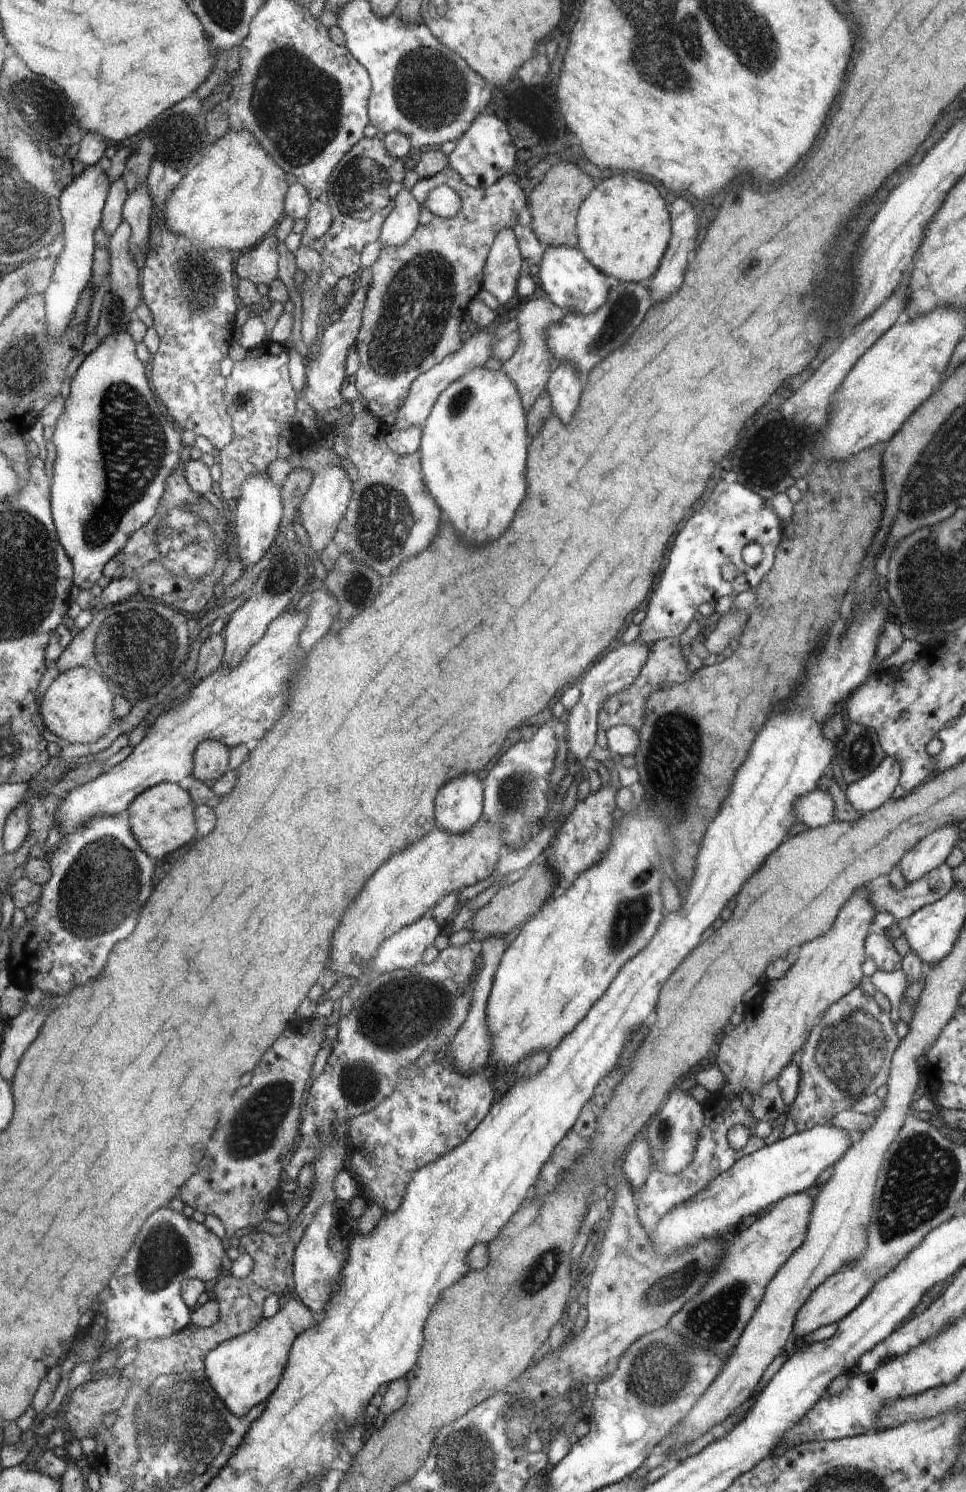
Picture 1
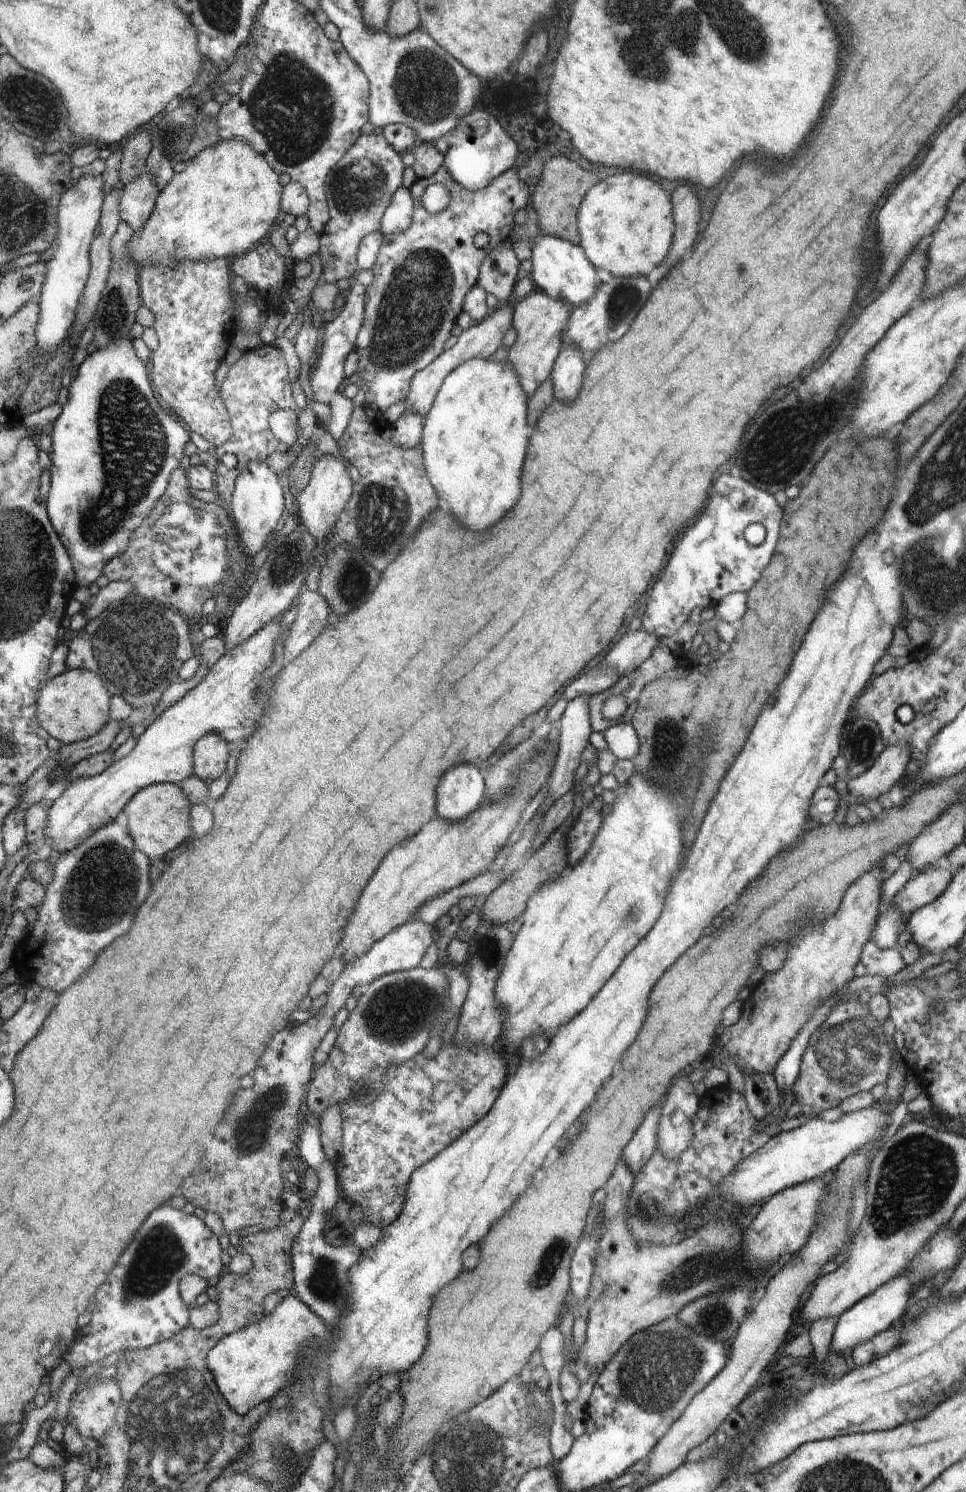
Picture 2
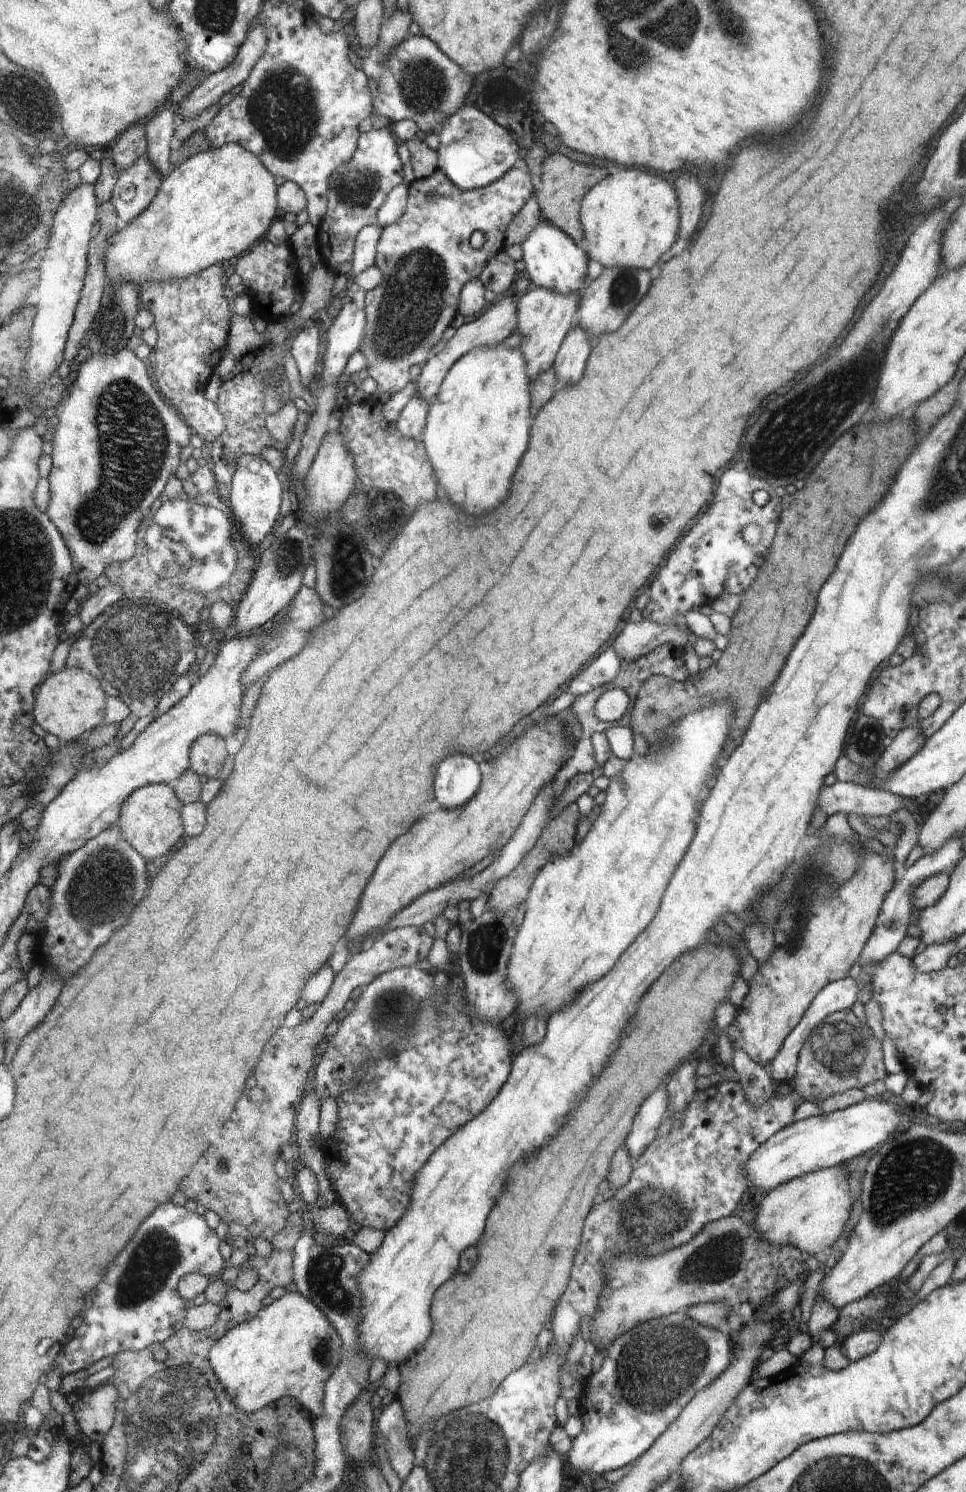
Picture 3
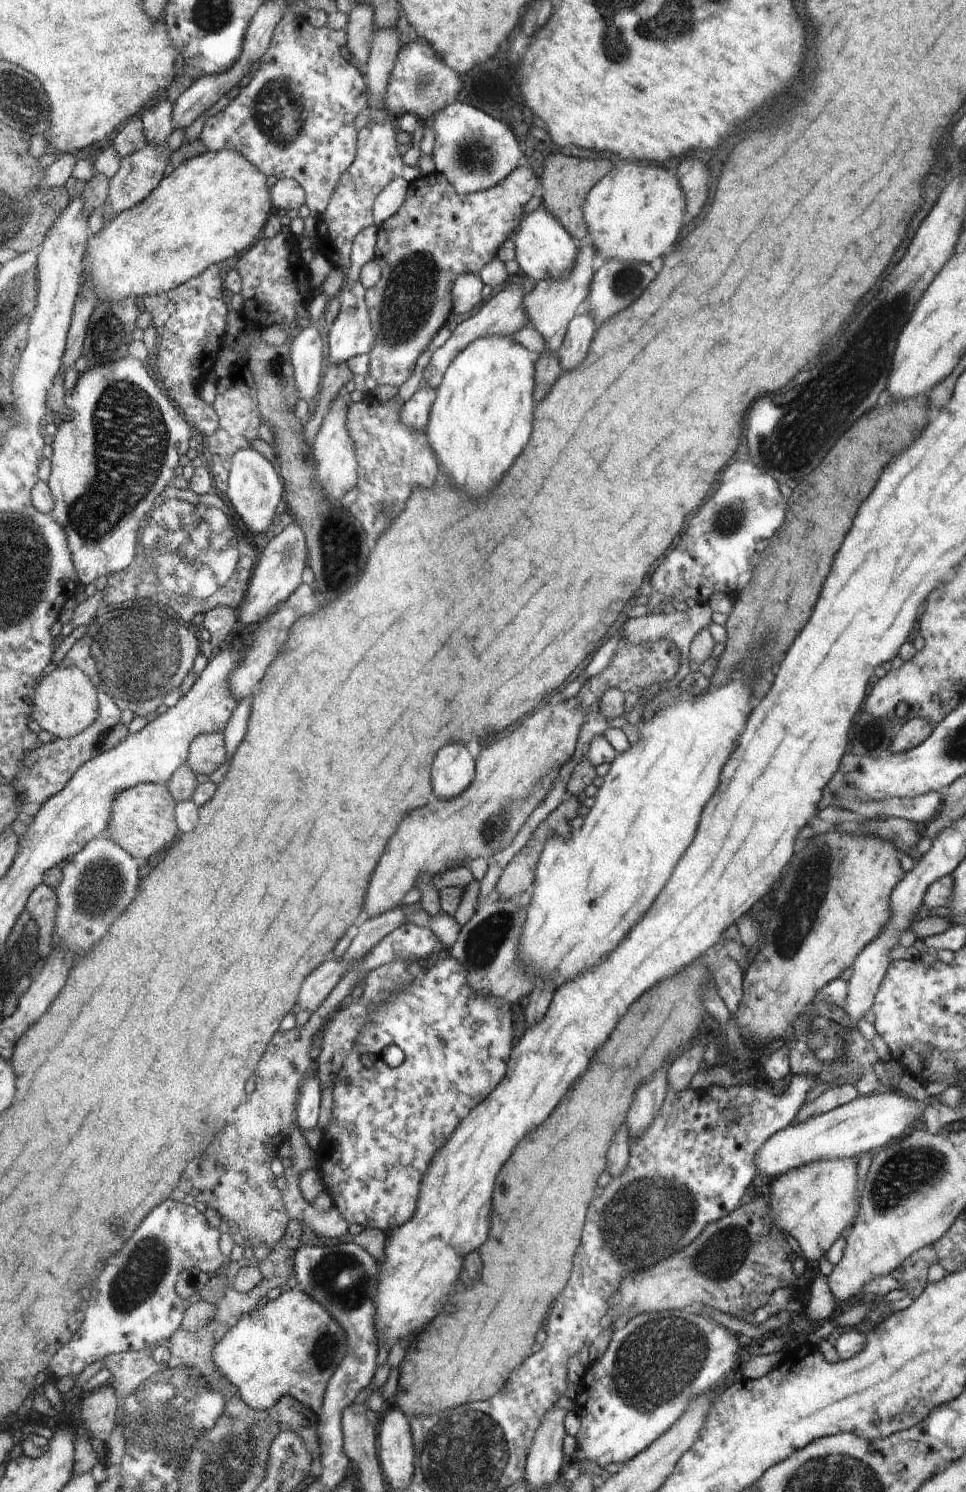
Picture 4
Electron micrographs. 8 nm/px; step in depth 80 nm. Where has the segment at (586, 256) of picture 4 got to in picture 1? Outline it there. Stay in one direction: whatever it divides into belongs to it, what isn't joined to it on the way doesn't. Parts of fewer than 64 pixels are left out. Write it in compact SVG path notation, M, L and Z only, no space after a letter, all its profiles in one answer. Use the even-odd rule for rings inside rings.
M546 299L530 300L517 314L516 320L519 322L521 346L509 361L502 363L500 370L507 374L517 387L518 394L521 395L522 406L527 412L538 401L540 395L546 391L549 374L552 372L551 354L545 341L545 330L550 328L553 322L558 322L566 315L562 307L548 304Z

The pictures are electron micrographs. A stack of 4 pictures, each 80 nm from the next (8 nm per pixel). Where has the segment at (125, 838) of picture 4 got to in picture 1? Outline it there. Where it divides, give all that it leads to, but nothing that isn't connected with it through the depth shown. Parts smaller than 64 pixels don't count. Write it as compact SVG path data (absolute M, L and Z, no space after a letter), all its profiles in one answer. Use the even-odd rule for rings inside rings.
M162 783L153 786L152 789L138 796L128 809L137 841L154 858L161 860L162 856L188 844L196 836L197 820L193 797L189 791L176 783Z

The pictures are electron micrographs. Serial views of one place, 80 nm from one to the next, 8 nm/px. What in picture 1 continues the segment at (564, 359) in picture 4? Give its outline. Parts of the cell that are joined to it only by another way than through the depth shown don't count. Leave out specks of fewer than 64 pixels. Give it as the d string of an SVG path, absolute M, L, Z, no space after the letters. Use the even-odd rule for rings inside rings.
M560 365L549 374L549 382L545 388L551 398L554 414L562 418L562 422L572 422L574 412L578 408L580 398L580 382L577 371L570 365Z

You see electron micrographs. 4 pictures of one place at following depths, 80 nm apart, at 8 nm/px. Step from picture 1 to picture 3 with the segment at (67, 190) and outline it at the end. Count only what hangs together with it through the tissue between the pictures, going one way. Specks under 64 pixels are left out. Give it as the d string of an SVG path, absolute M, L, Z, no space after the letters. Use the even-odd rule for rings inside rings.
M82 181L78 187L67 194L64 202L57 210L52 226L51 240L49 246L42 251L42 260L39 263L39 281L33 291L32 303L37 308L32 328L31 348L27 354L27 373L31 384L31 392L38 392L40 386L45 384L46 378L58 372L58 366L64 358L65 345L68 344L69 330L73 326L73 318L76 316L77 305L81 300L81 293L84 290L84 282L88 276L89 266L89 245L93 237L90 234L92 226L98 221L100 215L100 204L98 194L95 193L95 186L92 183Z

